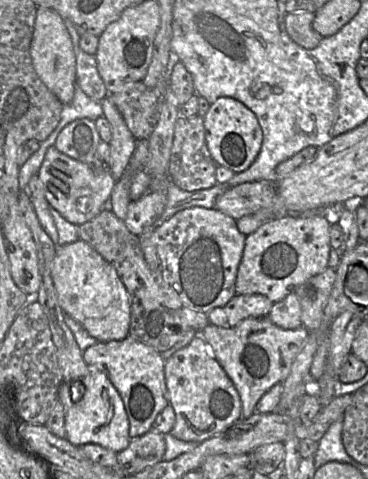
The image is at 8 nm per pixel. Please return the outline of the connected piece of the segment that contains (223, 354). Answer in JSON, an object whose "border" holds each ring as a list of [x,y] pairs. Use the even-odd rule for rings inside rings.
{"border":[[[263,317],[244,319],[232,328],[218,327],[209,322],[200,335],[238,391],[242,418],[246,419],[254,414],[260,398],[288,377],[292,363],[309,333],[304,326],[293,330],[282,329]]]}

